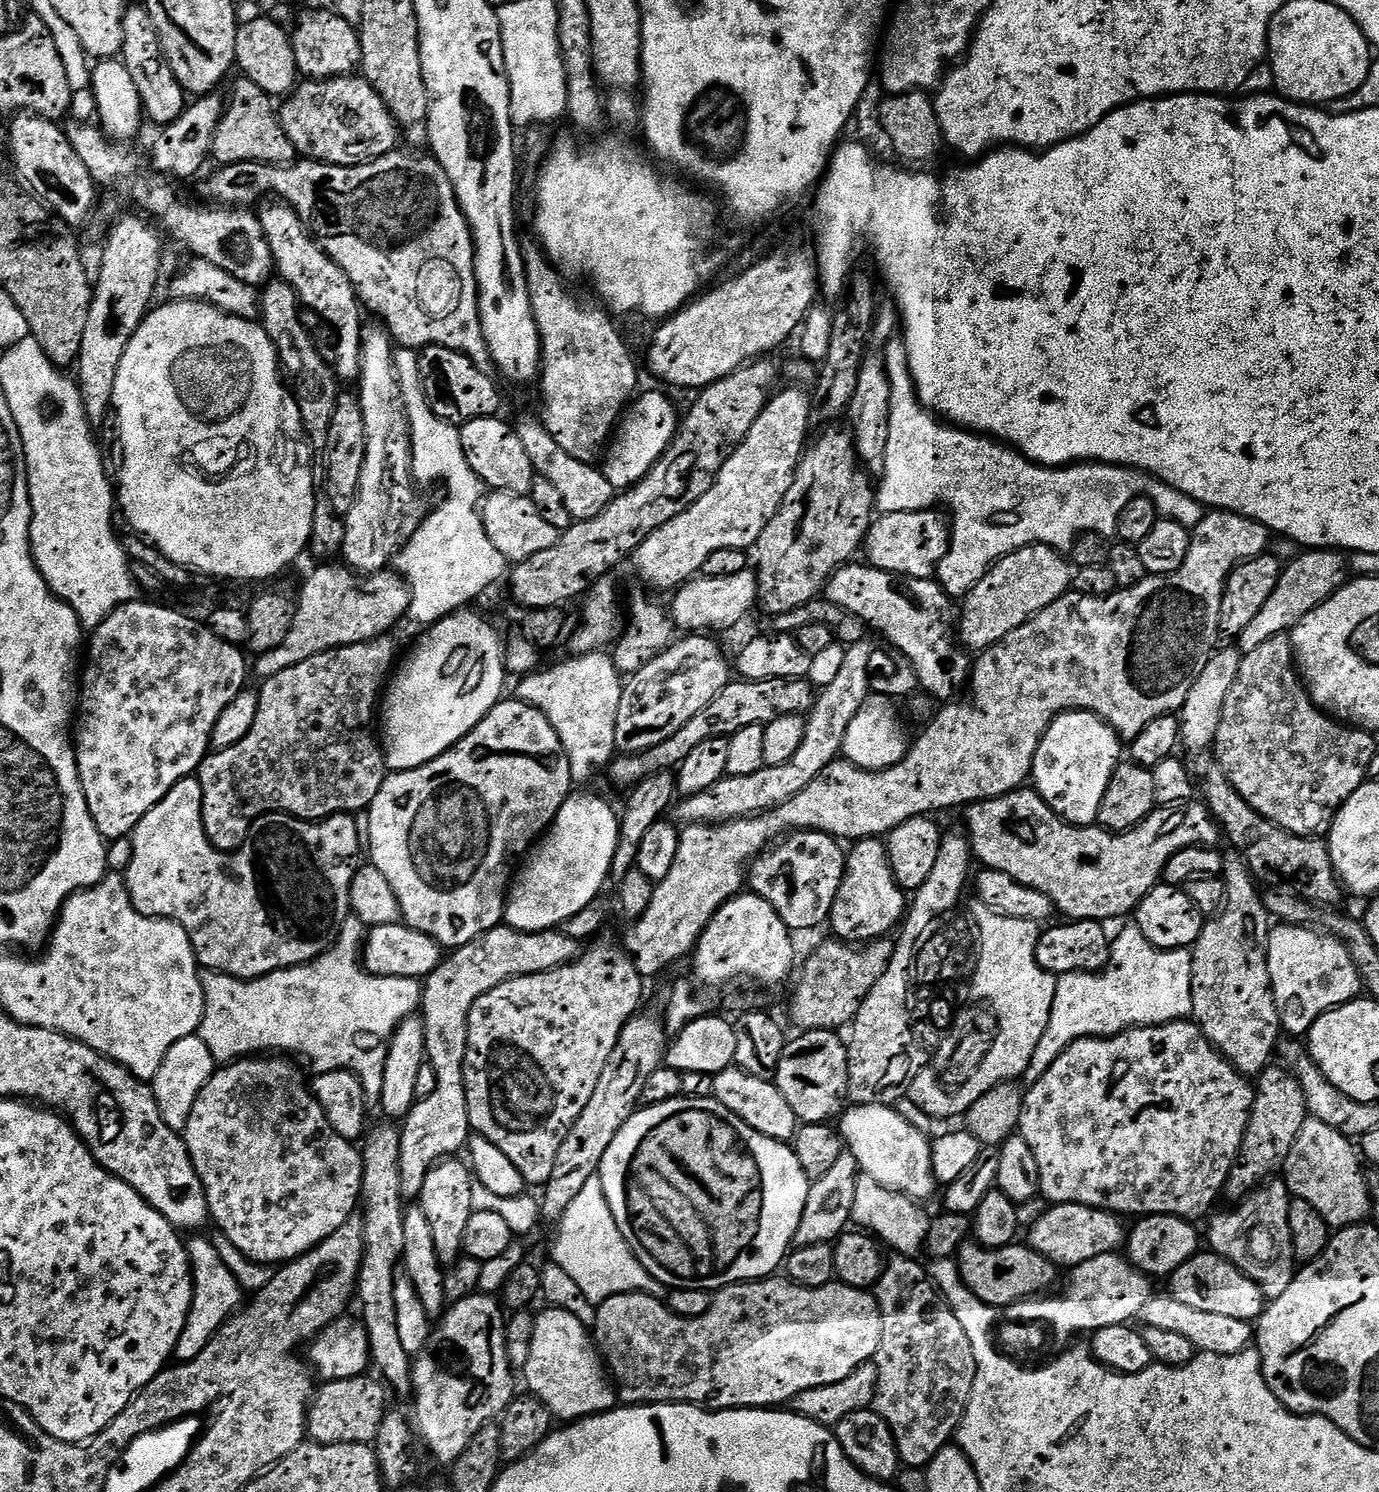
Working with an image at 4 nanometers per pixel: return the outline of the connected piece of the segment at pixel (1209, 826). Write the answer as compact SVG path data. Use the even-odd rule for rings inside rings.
M1017 790L1007 796L993 800L981 800L967 809L972 851L984 868L993 868L1002 874L1010 874L1022 886L1034 886L1052 900L1057 909L1065 912L1069 921L1099 920L1109 922L1115 916L1131 913L1146 898L1151 888L1161 883L1164 868L1178 854L1187 848L1219 845L1222 828L1208 805L1203 802L1189 802L1175 806L1158 806L1138 826L1127 832L1109 832L1103 826L1077 826L1061 820L1039 795L1023 796Z

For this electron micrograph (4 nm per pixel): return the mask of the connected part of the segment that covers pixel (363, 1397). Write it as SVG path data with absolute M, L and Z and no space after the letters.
M365 1374L345 1380L329 1380L319 1385L320 1393L311 1397L308 1405L306 1429L307 1435L315 1443L372 1444L381 1435L380 1427L383 1426L384 1415L388 1412L389 1389L373 1376Z

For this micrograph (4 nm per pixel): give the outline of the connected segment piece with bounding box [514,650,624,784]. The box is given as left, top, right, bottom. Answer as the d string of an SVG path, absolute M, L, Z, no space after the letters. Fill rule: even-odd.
M609 651L587 652L571 658L572 660L556 665L551 671L544 668L523 677L517 683L519 686L514 694L517 699L539 709L554 726L570 762L573 783L580 784L580 782L588 781L596 768L607 767L617 753L617 714L624 693L624 678L617 670Z

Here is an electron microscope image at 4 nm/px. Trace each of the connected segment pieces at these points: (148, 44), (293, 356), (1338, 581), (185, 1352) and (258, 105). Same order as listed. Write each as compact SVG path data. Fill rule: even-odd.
M143 3L136 4L133 8L132 5L125 7L124 45L120 47L120 56L126 70L130 70L130 78L134 78L134 86L138 86L147 119L159 127L173 124L187 108L188 96L164 56L154 18Z
M272 282L263 289L260 296L262 326L271 335L278 359L290 381L296 405L302 414L305 436L313 445L324 446L327 442L331 419L334 416L336 400L342 393L342 388L333 368L319 356L319 350L313 344L313 337L307 331L304 333L304 328L298 321L288 317L295 314L296 308L298 309L296 291L288 284Z
M1304 550L1297 560L1292 560L1283 565L1278 586L1274 586L1274 594L1270 594L1266 606L1258 610L1250 626L1242 630L1238 641L1241 653L1247 654L1258 650L1265 642L1270 642L1270 638L1291 633L1293 628L1310 614L1322 602L1326 602L1340 589L1343 584L1347 584L1350 579L1350 560L1343 551L1340 550Z
M196 1234L191 1241L187 1241L188 1260L192 1264L192 1305L186 1318L186 1326L178 1338L174 1356L177 1361L187 1362L198 1358L202 1350L214 1338L219 1328L232 1319L241 1307L242 1289L229 1266L222 1262L222 1257L215 1250L209 1237L204 1234Z
M242 76L239 79L231 96L228 96L224 117L215 132L213 157L217 159L224 154L224 160L231 163L256 161L269 166L287 166L293 163L298 153L280 124L275 101L248 77Z

